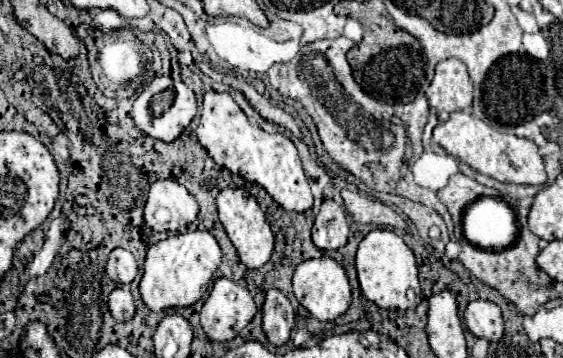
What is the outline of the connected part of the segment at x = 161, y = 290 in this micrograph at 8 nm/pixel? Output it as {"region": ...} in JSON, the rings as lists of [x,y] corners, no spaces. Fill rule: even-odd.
{"region":[[[196,229],[182,235],[172,235],[164,241],[150,245],[144,261],[144,277],[140,281],[142,301],[152,311],[194,305],[208,289],[220,261],[222,261],[220,245],[208,231]]]}

